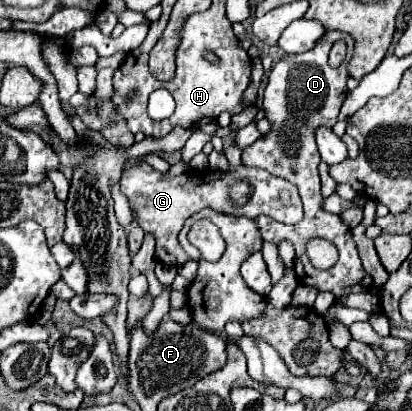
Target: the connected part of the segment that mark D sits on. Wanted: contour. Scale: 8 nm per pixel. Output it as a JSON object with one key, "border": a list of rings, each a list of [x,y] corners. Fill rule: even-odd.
{"border":[[[329,30],[323,34],[323,38],[315,44],[313,50],[281,58],[275,64],[275,68],[269,72],[269,84],[265,88],[265,98],[263,98],[263,110],[265,110],[265,118],[271,124],[271,130],[261,140],[247,146],[241,156],[243,166],[265,168],[271,174],[285,178],[297,186],[301,200],[303,200],[303,210],[305,210],[305,216],[299,224],[287,226],[287,224],[275,222],[269,216],[260,215],[257,217],[257,225],[265,242],[279,246],[283,240],[287,240],[293,244],[295,256],[297,256],[295,274],[301,284],[317,286],[319,290],[329,290],[337,298],[349,294],[351,286],[365,278],[365,270],[361,266],[357,246],[351,238],[351,228],[345,226],[337,214],[323,210],[321,180],[319,180],[321,158],[319,158],[317,142],[315,142],[315,126],[333,128],[333,124],[337,122],[339,108],[347,94],[347,84],[345,84],[349,78],[347,62],[353,58],[353,52],[355,52],[355,38],[351,38],[351,34],[339,32],[339,30]],[[339,38],[343,38],[347,42],[347,58],[339,68],[329,68],[327,54],[331,50],[331,44]],[[313,236],[331,240],[339,250],[339,262],[335,266],[331,266],[329,270],[313,268],[305,254],[305,242]]]}

